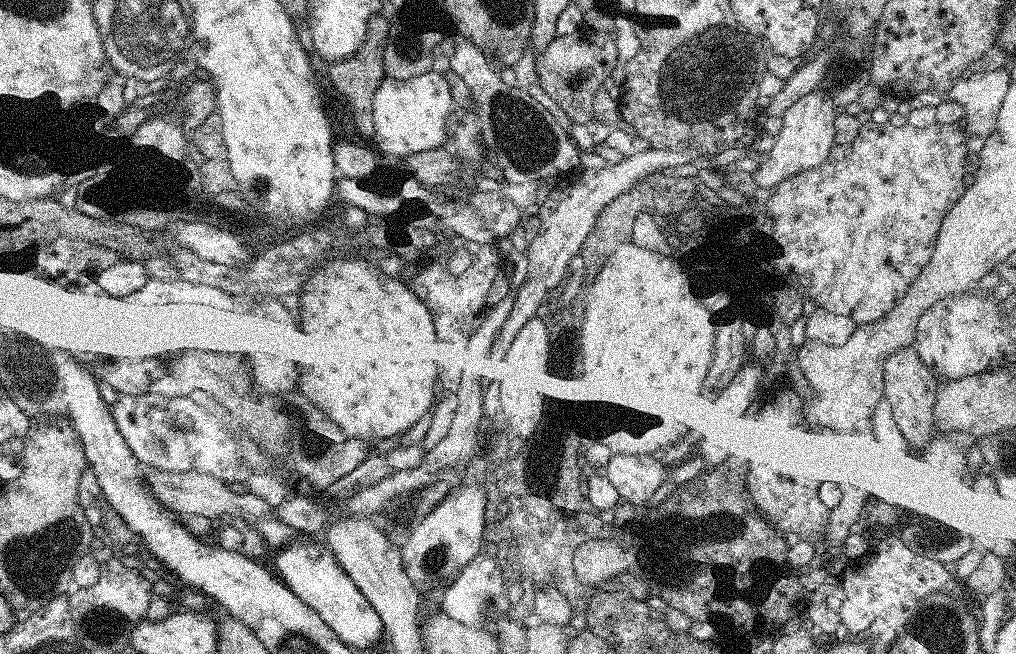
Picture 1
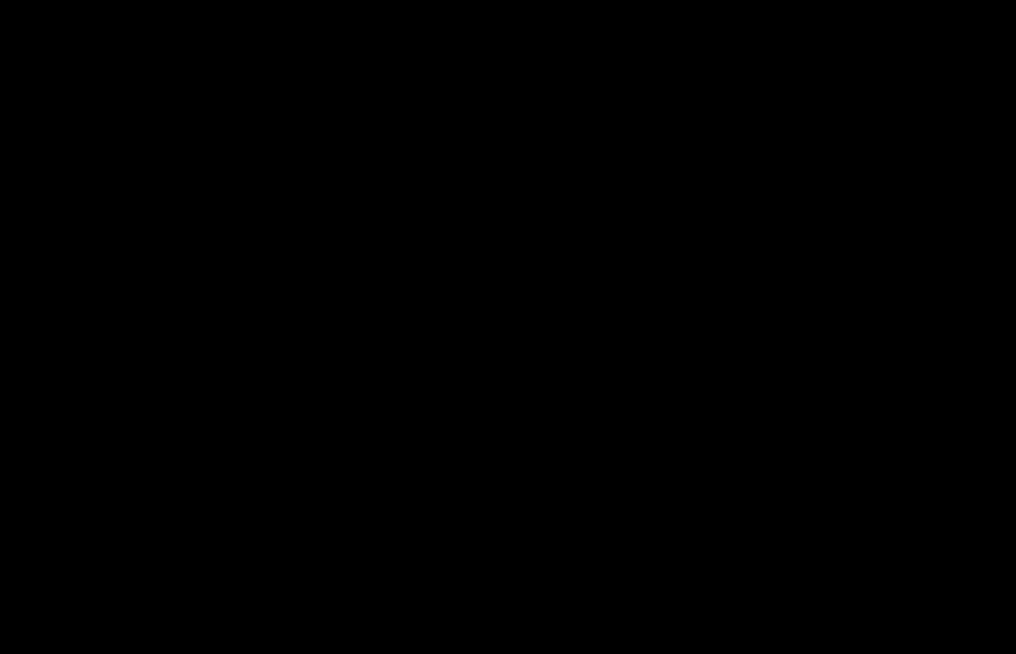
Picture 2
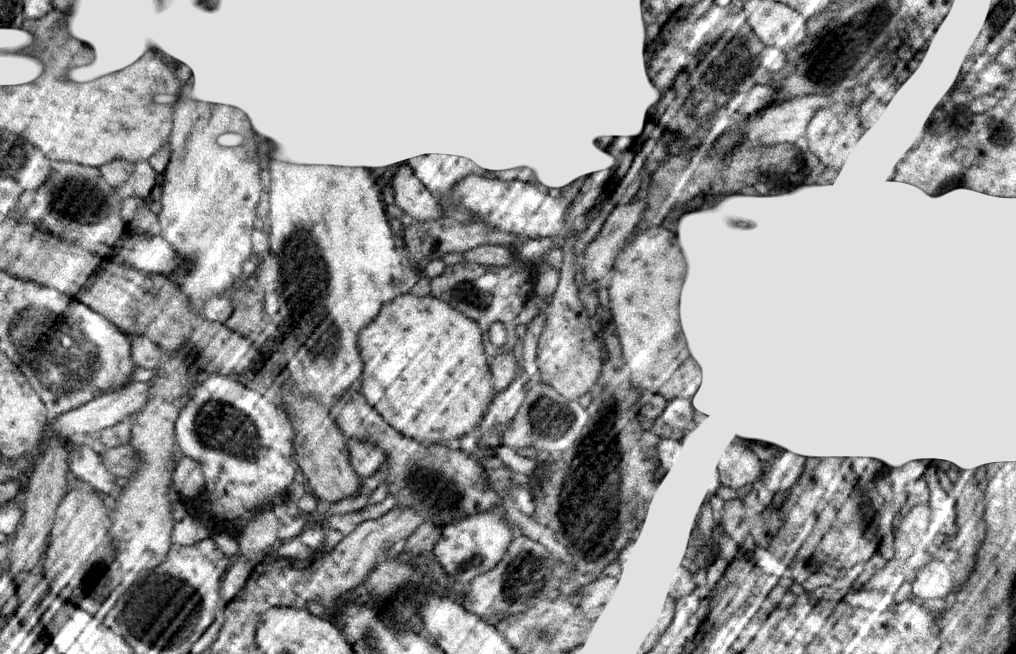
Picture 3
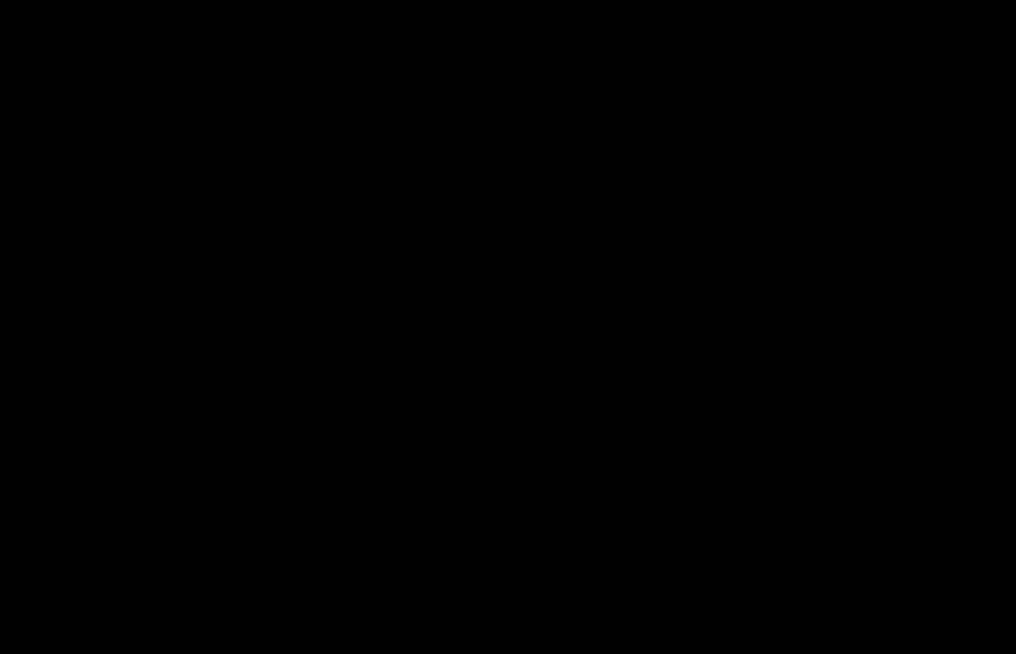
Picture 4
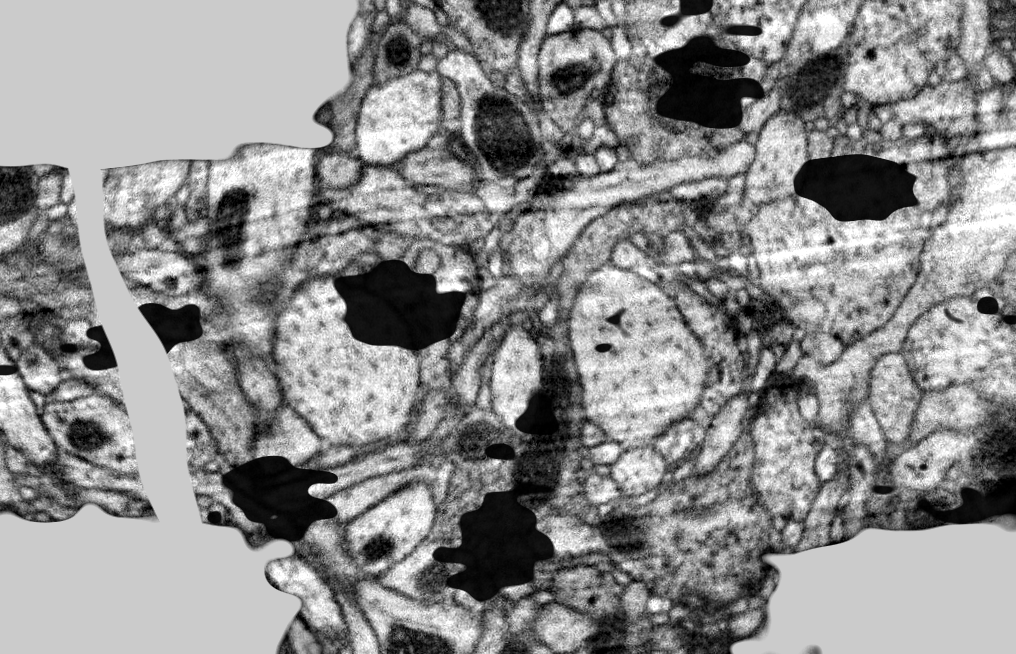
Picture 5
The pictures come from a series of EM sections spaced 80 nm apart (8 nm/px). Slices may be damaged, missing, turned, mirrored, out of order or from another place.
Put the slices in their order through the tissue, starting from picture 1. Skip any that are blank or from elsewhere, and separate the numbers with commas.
1, 5, 3

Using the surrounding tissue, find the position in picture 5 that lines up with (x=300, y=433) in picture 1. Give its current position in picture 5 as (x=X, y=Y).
(x=253, y=422)

